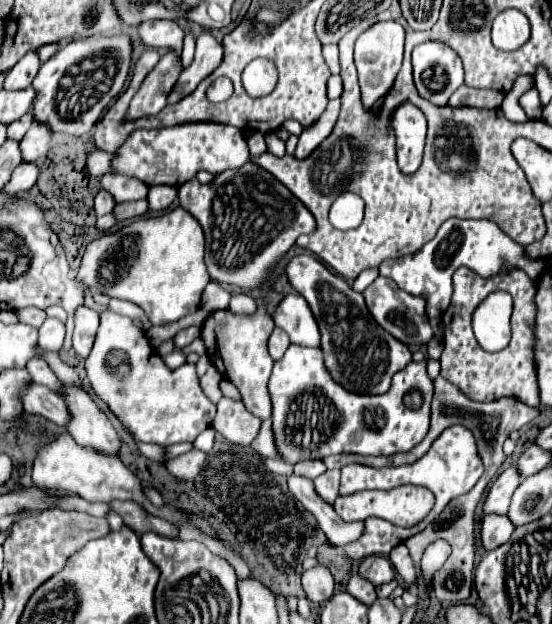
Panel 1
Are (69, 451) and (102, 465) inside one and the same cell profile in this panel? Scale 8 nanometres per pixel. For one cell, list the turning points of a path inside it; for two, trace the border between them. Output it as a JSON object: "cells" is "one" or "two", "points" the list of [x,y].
{"cells":"one","points":[[86,460]]}

